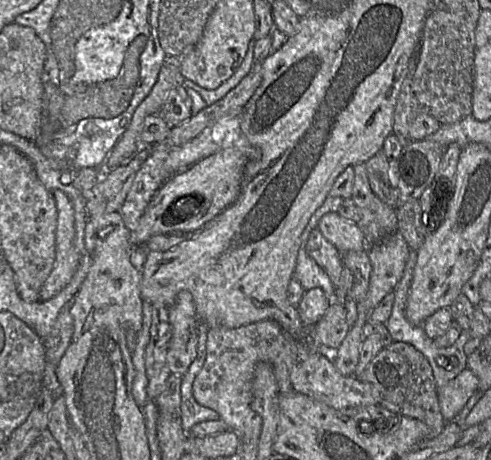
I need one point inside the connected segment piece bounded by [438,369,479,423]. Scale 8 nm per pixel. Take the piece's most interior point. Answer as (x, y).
(452, 397)

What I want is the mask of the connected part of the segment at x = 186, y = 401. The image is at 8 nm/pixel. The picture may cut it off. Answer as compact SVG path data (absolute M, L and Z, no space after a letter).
M198 321L198 353L190 365L188 371L182 376L180 418L182 429L188 433L198 423L204 421L220 420L219 414L197 403L192 393L192 385L195 377L201 370L205 357L205 332L207 328Z

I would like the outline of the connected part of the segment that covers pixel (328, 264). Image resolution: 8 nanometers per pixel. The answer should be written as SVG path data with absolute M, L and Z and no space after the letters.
M316 227L309 234L306 252L327 273L334 287L341 282L343 263L341 253L330 243Z

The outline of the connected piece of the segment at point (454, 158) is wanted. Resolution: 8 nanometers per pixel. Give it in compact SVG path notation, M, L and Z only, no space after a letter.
M455 143L444 148L435 179L419 197L423 223L430 231L442 224L453 198L460 151L461 148Z

